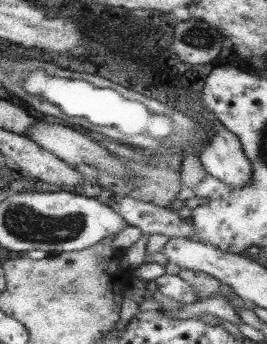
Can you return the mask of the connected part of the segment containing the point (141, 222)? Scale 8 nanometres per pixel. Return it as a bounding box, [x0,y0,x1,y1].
[110,196,195,238]

